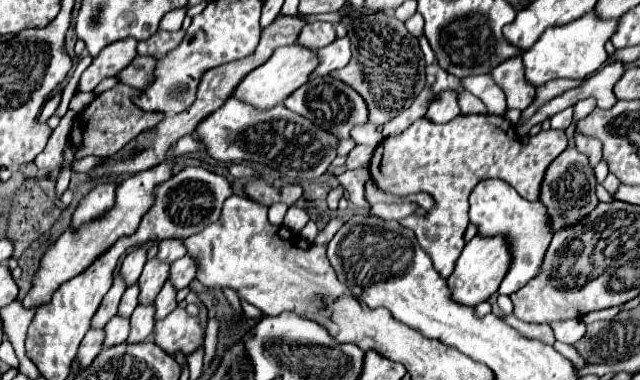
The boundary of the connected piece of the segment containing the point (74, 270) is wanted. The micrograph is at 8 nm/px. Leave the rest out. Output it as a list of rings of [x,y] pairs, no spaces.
[[[164,161],[152,169],[126,177],[116,189],[116,207],[112,207],[112,211],[106,211],[104,219],[96,219],[96,223],[90,223],[90,227],[80,227],[80,231],[66,229],[58,237],[58,241],[50,245],[42,255],[40,267],[34,273],[32,289],[22,299],[22,305],[26,309],[38,309],[40,303],[52,297],[52,291],[56,291],[60,283],[66,283],[66,279],[80,275],[80,271],[84,271],[84,267],[90,267],[92,261],[96,261],[104,251],[108,251],[108,247],[112,247],[112,243],[116,243],[116,239],[122,239],[124,235],[134,235],[136,227],[140,225],[140,219],[144,217],[144,211],[152,207],[156,187],[174,175],[172,169],[174,169],[174,161]]]

